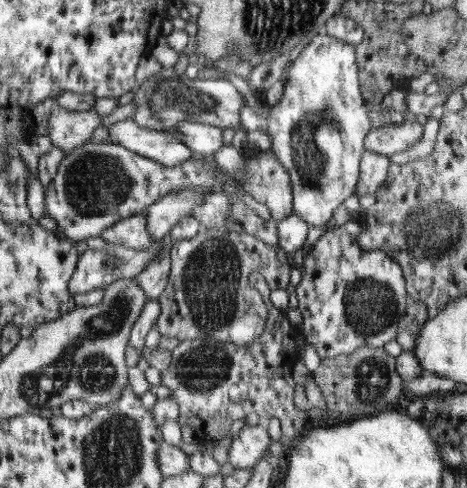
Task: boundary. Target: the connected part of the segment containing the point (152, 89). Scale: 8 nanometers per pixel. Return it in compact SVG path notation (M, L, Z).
M162 66L158 74L150 76L142 86L136 85L136 96L132 102L137 108L132 119L142 127L156 131L174 130L176 122L190 121L210 124L218 128L232 130L244 129L240 109L245 98L236 86L226 78L206 79L191 78L186 73L178 75L173 66Z

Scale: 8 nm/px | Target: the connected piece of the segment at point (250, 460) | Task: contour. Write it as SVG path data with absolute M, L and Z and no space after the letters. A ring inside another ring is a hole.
M245 425L232 439L232 446L228 450L228 464L234 469L252 469L259 458L270 453L271 441L268 427Z

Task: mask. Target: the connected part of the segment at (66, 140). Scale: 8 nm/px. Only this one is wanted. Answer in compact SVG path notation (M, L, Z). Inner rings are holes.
M57 104L48 118L48 132L51 143L70 154L74 148L92 140L93 132L100 128L101 115L95 111L73 112Z

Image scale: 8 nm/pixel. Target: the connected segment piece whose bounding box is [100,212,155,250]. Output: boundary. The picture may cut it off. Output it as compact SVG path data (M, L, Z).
M136 214L133 217L122 219L100 233L100 238L107 244L130 247L133 249L146 249L155 242L146 230L146 216Z

